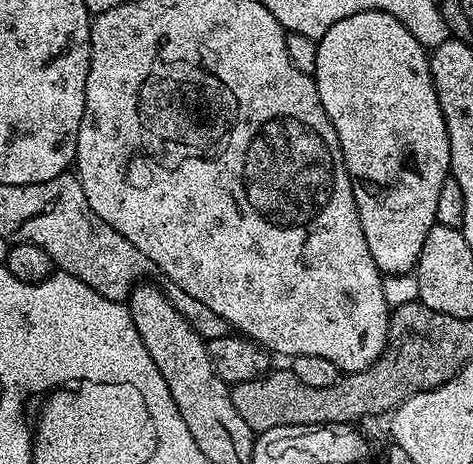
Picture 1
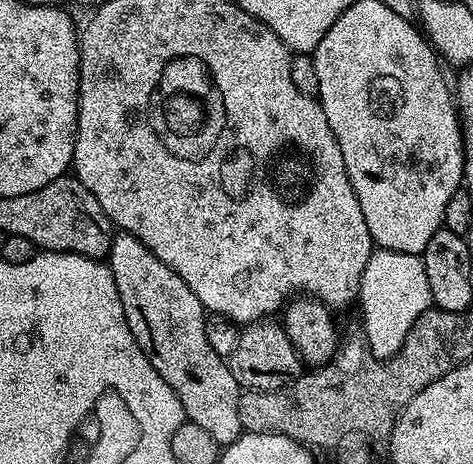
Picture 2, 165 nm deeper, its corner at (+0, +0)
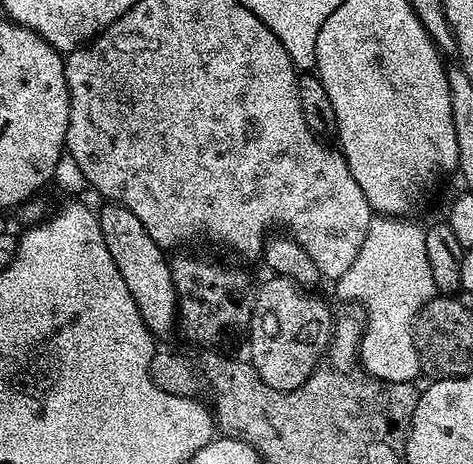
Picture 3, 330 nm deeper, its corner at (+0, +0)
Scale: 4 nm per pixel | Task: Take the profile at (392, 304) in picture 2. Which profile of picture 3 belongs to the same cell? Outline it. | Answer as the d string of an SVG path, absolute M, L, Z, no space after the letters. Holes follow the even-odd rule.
M375 215L367 230L362 249L350 270L335 281L334 288L344 300L357 300L368 311L368 325L365 323L360 337L360 362L372 376L377 376L389 385L407 385L408 380L421 375L420 355L414 343L416 316L437 295L434 286L434 273L427 261L425 231L423 227L410 222L411 219Z

